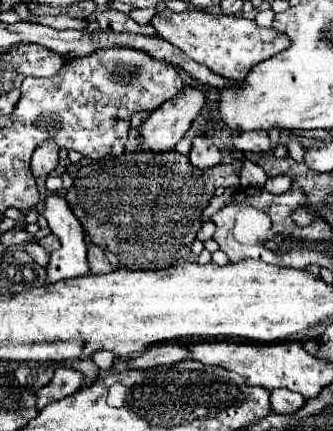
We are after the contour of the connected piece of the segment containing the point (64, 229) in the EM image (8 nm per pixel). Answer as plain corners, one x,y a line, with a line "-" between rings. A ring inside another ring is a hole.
48,193
46,195
46,209
44,209
44,217
48,221
50,231
60,239
62,247
58,251
52,253
50,263
48,263
48,283
56,283
60,279
68,279
68,277
78,277
78,275
88,275
88,261
86,261
86,241
84,241
84,229
80,225
80,221
76,219
76,215
72,213
72,209
68,207
68,201
58,195
58,193

